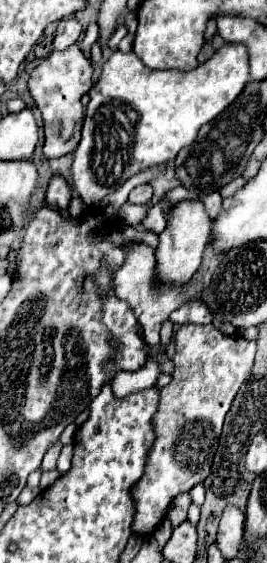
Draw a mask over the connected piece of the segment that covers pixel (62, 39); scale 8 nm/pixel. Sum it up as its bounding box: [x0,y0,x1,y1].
[54,18,82,50]

